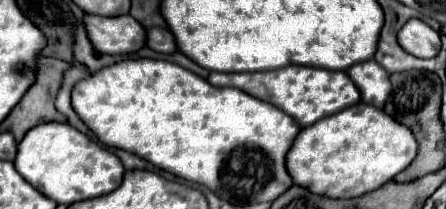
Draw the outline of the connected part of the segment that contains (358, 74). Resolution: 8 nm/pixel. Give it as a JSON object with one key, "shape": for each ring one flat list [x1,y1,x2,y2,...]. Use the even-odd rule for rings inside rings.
{"shape":[[376,60,354,64,346,72,352,78,352,82,358,86,364,104,372,104,376,108,384,106,392,88,390,88,388,72]]}

